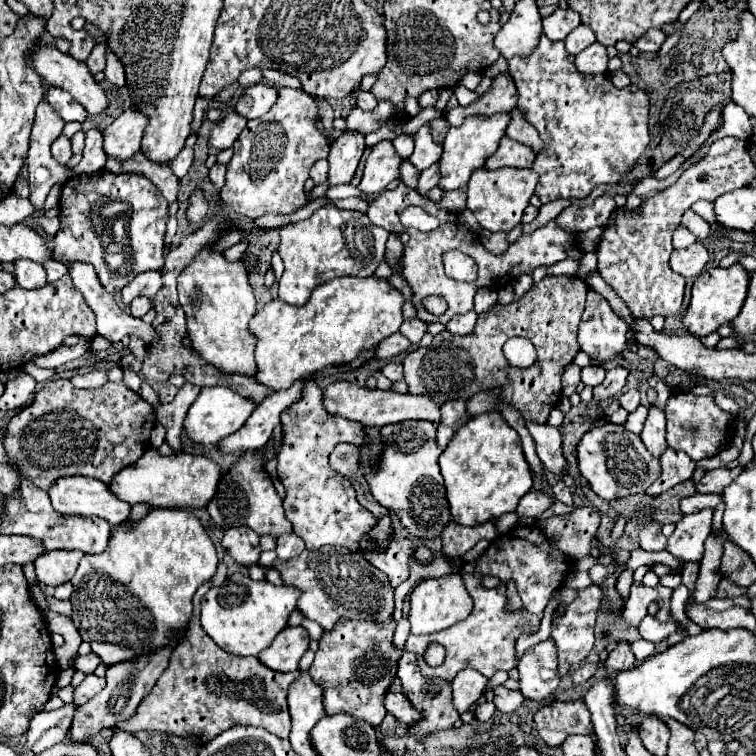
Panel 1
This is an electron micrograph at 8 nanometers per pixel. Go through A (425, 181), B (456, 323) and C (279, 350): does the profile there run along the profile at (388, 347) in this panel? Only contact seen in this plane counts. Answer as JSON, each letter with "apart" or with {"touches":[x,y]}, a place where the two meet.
{"A":"apart","B":"apart","C":{"touches":[386,337]}}

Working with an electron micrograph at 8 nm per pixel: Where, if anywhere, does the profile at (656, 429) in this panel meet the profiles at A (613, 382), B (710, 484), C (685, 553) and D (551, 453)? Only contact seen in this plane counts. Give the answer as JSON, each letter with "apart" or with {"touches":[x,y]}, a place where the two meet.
{"A":"apart","B":"apart","C":"apart","D":"apart"}

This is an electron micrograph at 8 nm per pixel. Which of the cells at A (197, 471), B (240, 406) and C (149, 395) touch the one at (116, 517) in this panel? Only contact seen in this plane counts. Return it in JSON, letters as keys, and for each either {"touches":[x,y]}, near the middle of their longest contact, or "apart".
{"A":{"touches":[118,497]},"B":"apart","C":"apart"}

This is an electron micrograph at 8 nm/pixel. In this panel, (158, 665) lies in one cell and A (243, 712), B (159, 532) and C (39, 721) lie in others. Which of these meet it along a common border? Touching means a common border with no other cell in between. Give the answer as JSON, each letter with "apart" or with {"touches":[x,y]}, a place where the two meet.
{"A":{"touches":[151,688]},"B":{"touches":[140,657]},"C":{"touches":[71,722]}}

